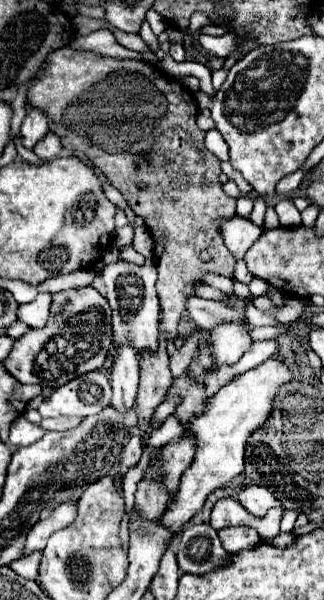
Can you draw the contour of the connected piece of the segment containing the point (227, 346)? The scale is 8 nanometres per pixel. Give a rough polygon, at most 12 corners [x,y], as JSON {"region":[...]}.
{"region":[[246,323],[214,327],[216,363],[236,363],[252,345]]}

